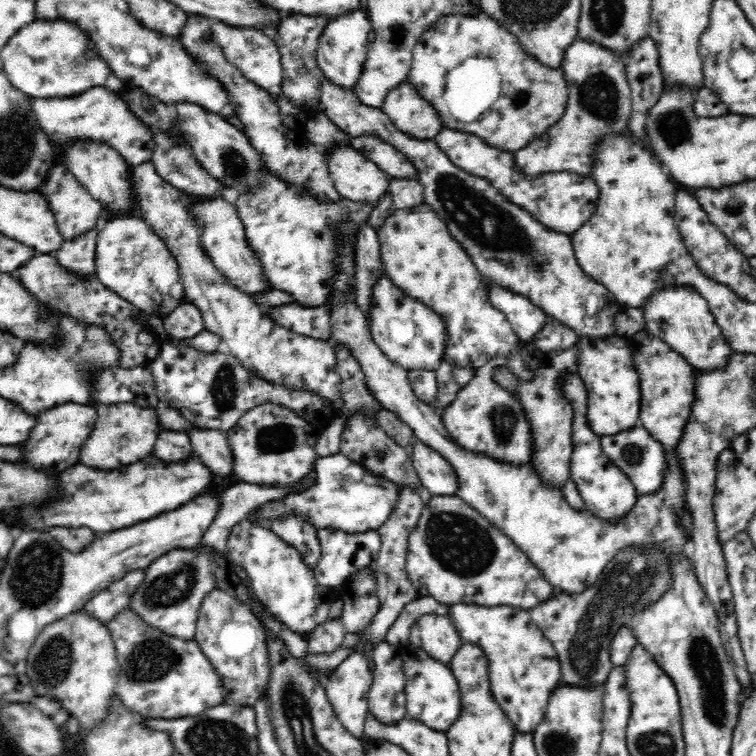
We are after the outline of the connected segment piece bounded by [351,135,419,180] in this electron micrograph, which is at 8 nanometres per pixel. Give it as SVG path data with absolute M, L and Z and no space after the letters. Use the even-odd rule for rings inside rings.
M376 135L352 137L352 146L383 170L390 178L419 180L416 167L398 149Z

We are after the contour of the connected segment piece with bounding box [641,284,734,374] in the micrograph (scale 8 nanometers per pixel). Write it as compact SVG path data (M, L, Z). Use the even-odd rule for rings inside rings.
M690 284L687 287L659 288L648 296L641 309L644 313L644 330L666 342L673 352L681 354L701 374L702 371L726 367L734 354L716 324L708 301Z

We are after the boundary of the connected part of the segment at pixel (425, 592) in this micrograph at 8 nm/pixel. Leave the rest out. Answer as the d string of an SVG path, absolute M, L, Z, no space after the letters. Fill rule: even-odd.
M459 496L431 497L420 512L416 528L408 536L406 572L419 597L436 599L445 605L470 603L480 607L509 605L529 611L544 603L557 590L540 575L535 564L495 524L466 504Z

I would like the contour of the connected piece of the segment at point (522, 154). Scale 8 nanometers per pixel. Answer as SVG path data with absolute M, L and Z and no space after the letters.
M577 38L563 52L561 68L568 83L568 102L562 118L552 124L544 134L515 154L516 164L526 174L570 171L590 175L592 149L604 136L618 135L629 126L632 114L631 86L627 79L624 55Z

